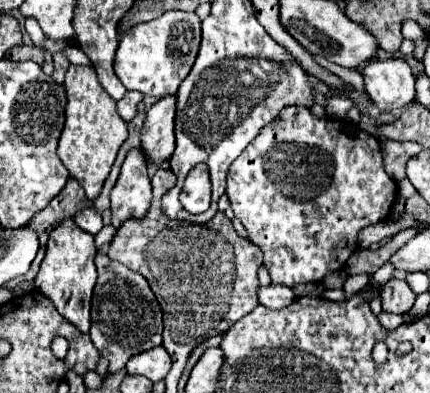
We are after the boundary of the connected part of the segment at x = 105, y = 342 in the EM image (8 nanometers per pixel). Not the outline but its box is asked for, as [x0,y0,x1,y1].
[91,249,163,373]

